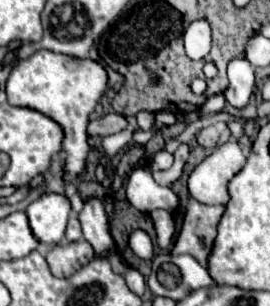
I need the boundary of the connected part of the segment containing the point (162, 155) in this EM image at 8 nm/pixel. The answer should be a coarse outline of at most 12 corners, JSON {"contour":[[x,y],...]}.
{"contour":[[157,152],[151,158],[153,170],[167,170],[173,164],[173,154]]}

